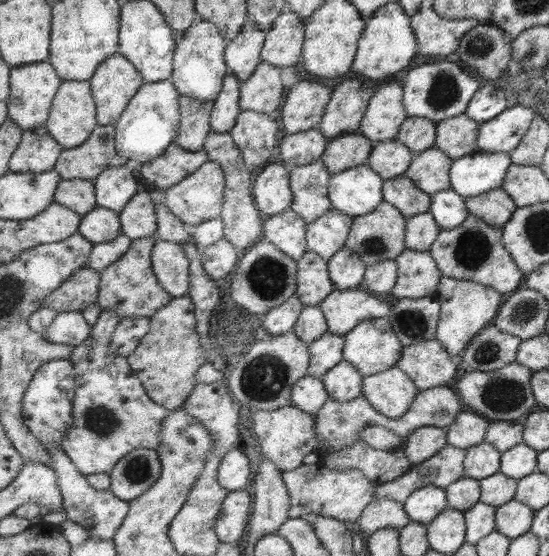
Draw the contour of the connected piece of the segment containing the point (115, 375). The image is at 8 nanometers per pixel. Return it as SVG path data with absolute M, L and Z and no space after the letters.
M105 310L92 327L91 352L76 366L74 421L61 447L85 475L110 473L133 450L161 447L161 431L170 410L156 403L145 390L128 357L113 349L113 336L120 318L115 310Z

